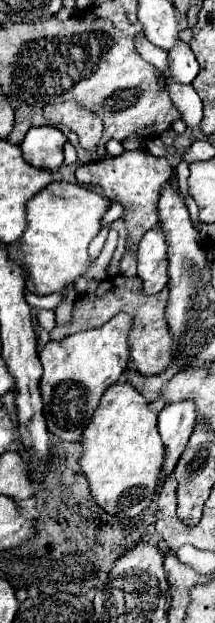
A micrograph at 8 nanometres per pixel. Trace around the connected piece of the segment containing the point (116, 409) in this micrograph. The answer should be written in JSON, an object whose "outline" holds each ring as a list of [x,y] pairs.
{"outline":[[[127,382],[109,386],[97,404],[85,432],[79,466],[89,482],[95,504],[117,518],[133,518],[145,510],[153,496],[165,456],[157,430],[157,414],[149,410],[147,400]]]}

